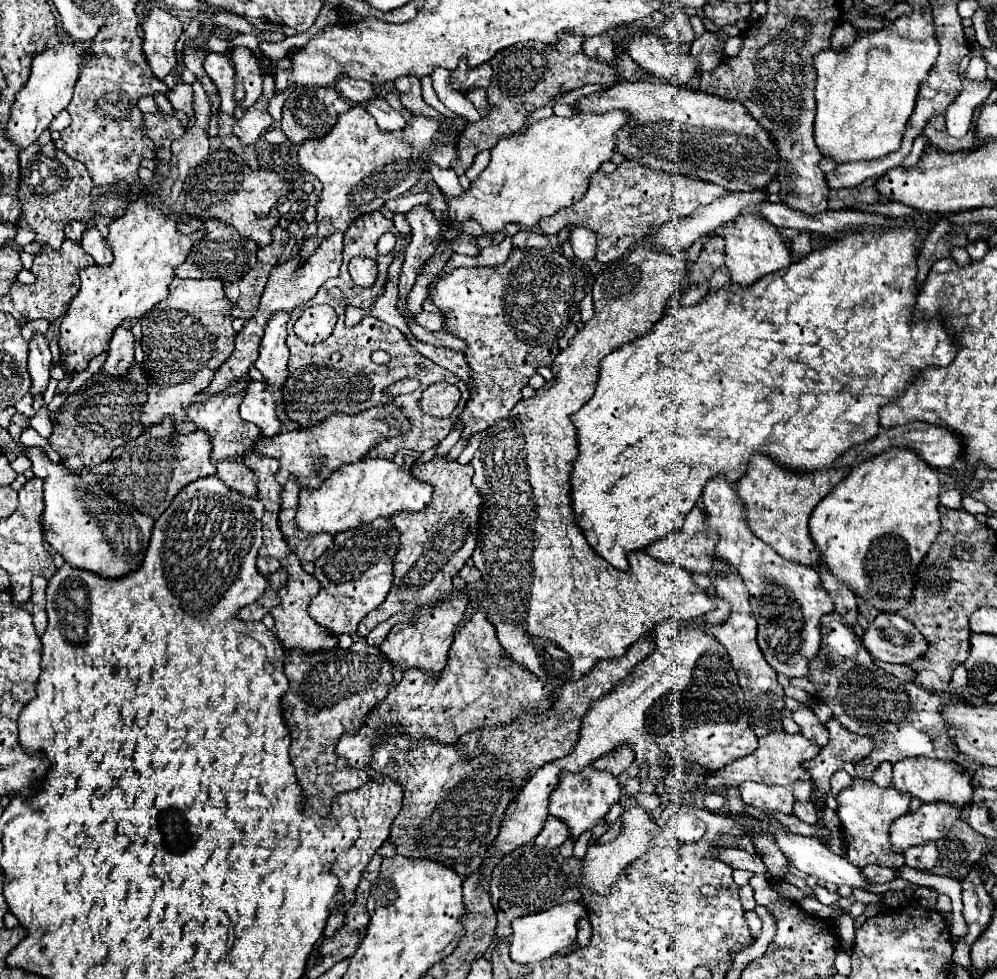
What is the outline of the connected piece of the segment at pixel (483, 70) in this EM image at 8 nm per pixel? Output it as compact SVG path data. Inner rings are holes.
M459 61L459 67L451 75L451 85L453 89L467 91L473 87L487 87L491 81L491 65L483 63L477 67L469 67L467 61Z

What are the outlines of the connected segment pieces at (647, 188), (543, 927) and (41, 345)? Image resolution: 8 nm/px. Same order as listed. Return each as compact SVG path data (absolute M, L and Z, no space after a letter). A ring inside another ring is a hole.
M625 159L613 173L595 173L581 201L567 209L559 209L559 213L551 217L543 217L543 221L539 221L539 227L545 235L557 235L567 225L593 229L599 237L595 259L607 263L623 257L631 245L637 245L639 241L645 243L645 239L655 233L655 229L665 221L687 217L699 205L709 205L711 201L723 197L723 193L729 193L729 189L723 189L709 181L691 179L687 175L649 169Z
M563 903L555 905L549 911L519 917L511 923L513 935L511 935L511 959L517 963L535 963L553 957L561 949L567 949L577 939L577 923L581 917L587 917L587 909L581 903Z
M35 333L29 339L29 361L27 371L31 375L31 393L43 393L49 381L49 367L51 367L51 351L47 345L47 337L43 333Z

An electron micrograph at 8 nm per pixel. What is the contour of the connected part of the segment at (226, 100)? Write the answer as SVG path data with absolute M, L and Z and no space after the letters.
M209 53L203 61L205 71L215 81L219 93L221 93L221 107L225 113L235 111L235 69L231 67L227 55L221 53Z

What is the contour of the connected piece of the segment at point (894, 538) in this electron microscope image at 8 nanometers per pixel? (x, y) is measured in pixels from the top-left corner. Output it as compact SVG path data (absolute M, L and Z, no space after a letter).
M887 449L881 455L861 461L811 513L809 529L821 551L821 559L829 565L835 577L847 583L869 605L879 611L903 609L911 599L915 569L941 529L937 511L939 489L941 483L937 471L933 471L931 465L923 465L923 457L915 457L911 449Z

